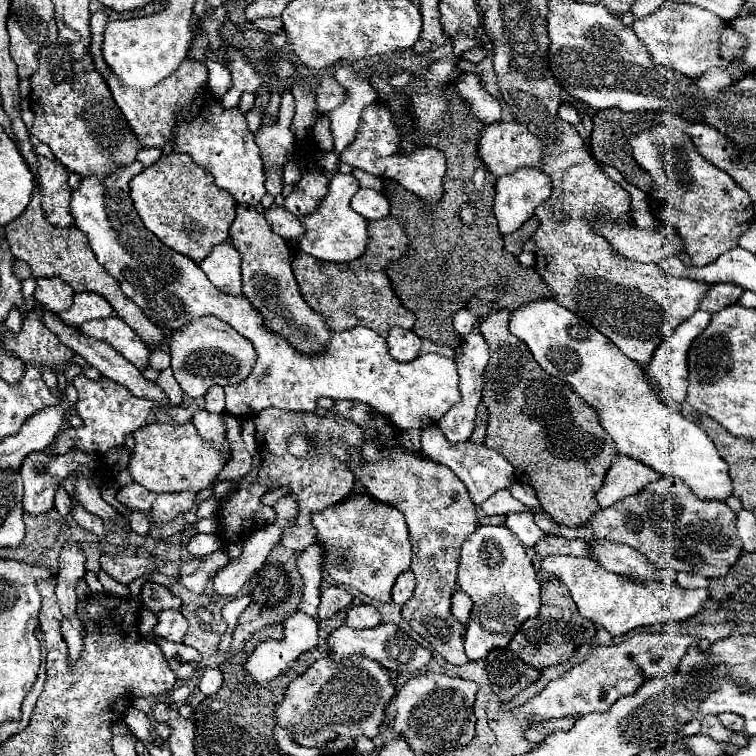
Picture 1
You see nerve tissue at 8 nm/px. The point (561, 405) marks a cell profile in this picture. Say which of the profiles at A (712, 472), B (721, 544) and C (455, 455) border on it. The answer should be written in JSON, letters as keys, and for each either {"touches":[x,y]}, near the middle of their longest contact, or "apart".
{"A":{"touches":[563,381]},"B":{"touches":[594,515]},"C":{"touches":[504,458]}}

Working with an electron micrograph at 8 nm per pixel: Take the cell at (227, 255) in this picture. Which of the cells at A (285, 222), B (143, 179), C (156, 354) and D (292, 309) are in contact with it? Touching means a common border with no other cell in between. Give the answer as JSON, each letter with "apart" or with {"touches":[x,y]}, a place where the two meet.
{"A":"apart","B":{"touches":[211,251]},"C":"apart","D":{"touches":[240,264]}}

